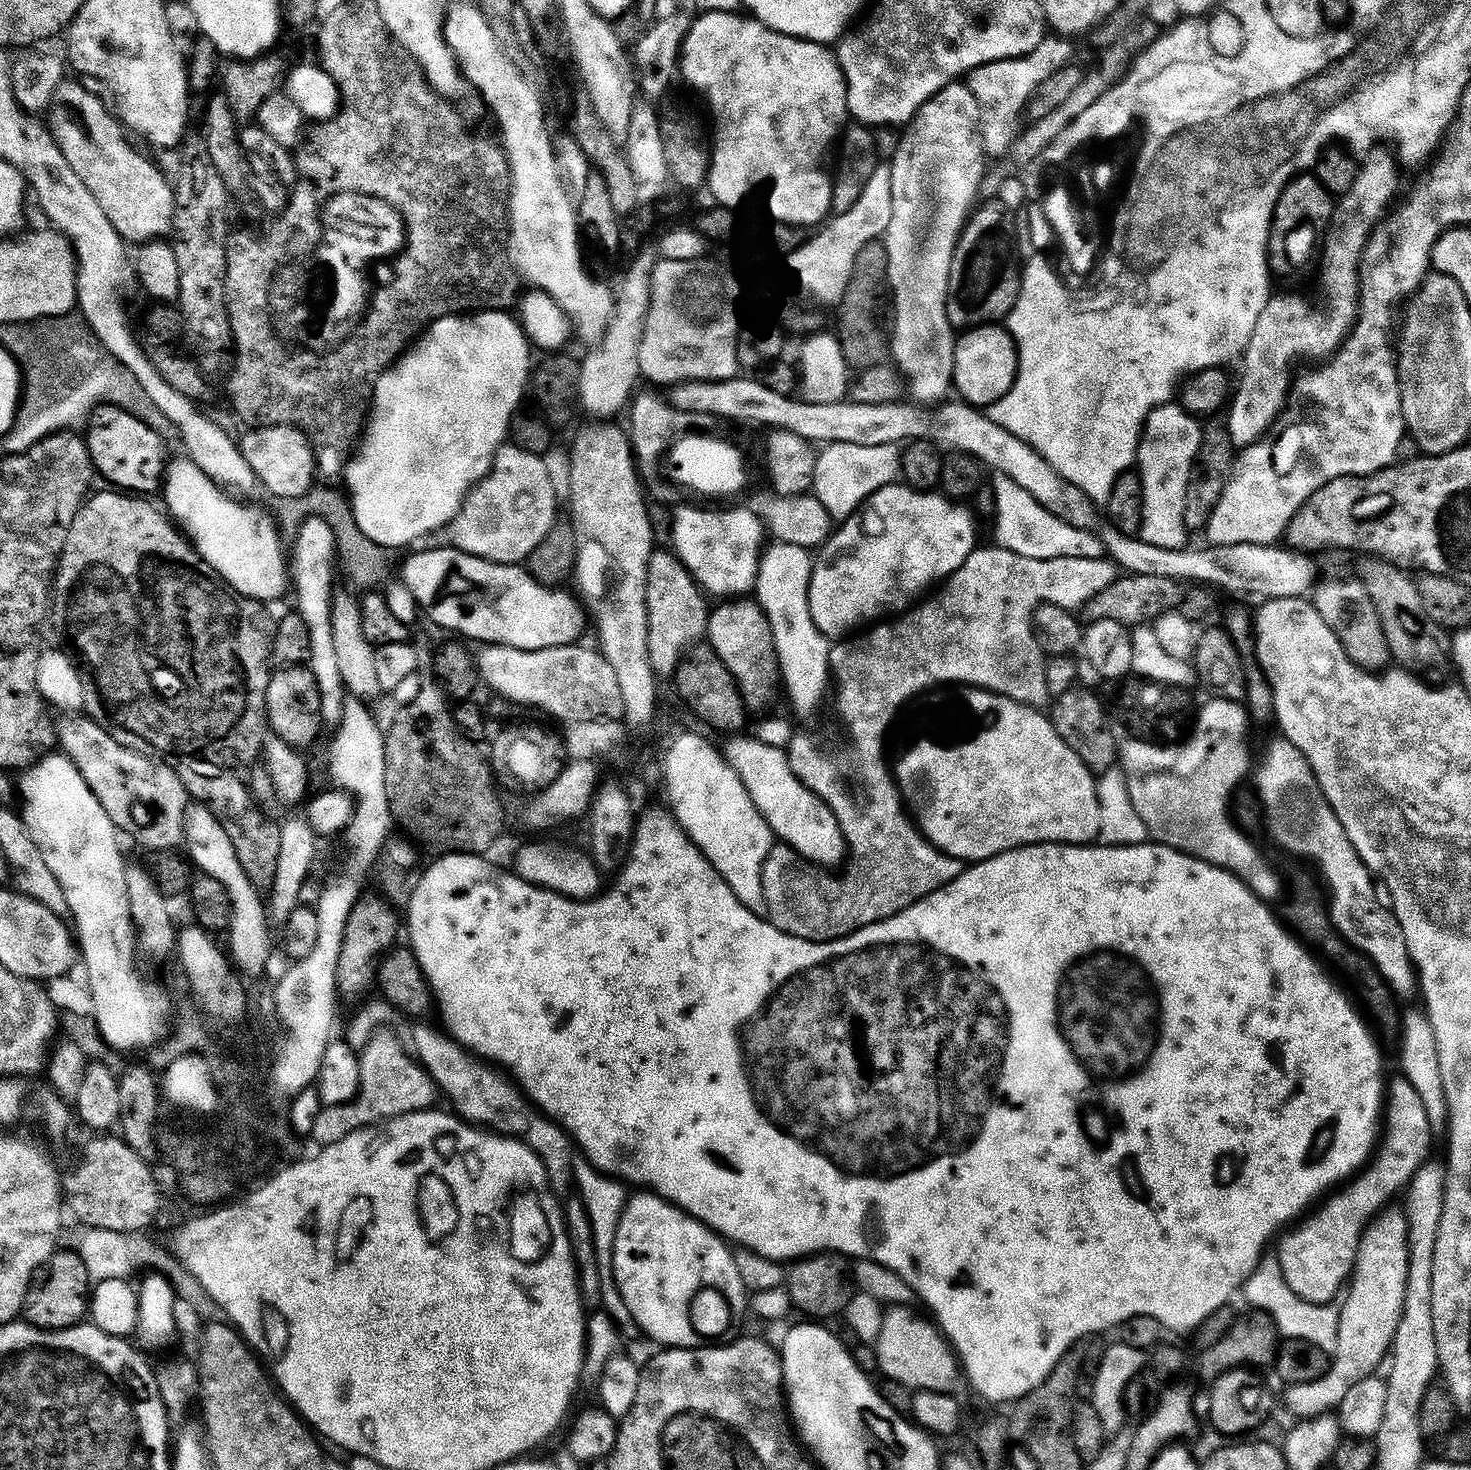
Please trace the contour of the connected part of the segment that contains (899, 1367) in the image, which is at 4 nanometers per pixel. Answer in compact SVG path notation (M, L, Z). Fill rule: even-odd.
M894 1304L884 1309L882 1318L882 1330L878 1330L878 1338L874 1342L878 1369L887 1379L894 1382L902 1382L909 1390L951 1393L950 1390L956 1384L956 1372L958 1376L958 1357L943 1332L927 1315L919 1316L915 1307L907 1304Z

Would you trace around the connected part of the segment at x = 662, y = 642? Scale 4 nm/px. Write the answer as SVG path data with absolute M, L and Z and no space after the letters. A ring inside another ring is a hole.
M653 551L652 559L648 562L648 595L651 624L653 623L652 628L647 629L650 666L657 677L671 677L680 665L685 649L695 645L699 636L701 639L710 608L709 605L704 605L705 593L684 568L684 563L671 551Z

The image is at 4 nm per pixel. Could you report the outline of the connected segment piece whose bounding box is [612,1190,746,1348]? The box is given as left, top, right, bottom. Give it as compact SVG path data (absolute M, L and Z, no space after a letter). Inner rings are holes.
M647 1190L633 1191L627 1197L627 1204L613 1239L612 1265L614 1282L622 1294L622 1302L626 1302L626 1310L632 1312L641 1333L669 1328L672 1333L669 1334L667 1343L677 1348L698 1348L702 1344L695 1333L695 1320L688 1316L688 1308L692 1308L692 1304L686 1304L698 1282L720 1282L724 1288L730 1288L728 1292L734 1302L746 1300L746 1290L738 1290L738 1286L744 1284L735 1266L733 1249L701 1220L684 1212L677 1204L671 1204L669 1200Z

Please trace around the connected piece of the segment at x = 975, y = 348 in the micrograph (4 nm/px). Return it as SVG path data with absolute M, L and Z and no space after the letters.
M999 323L977 324L955 341L952 350L952 382L959 399L973 406L987 406L1005 396L1016 377L1016 343Z

